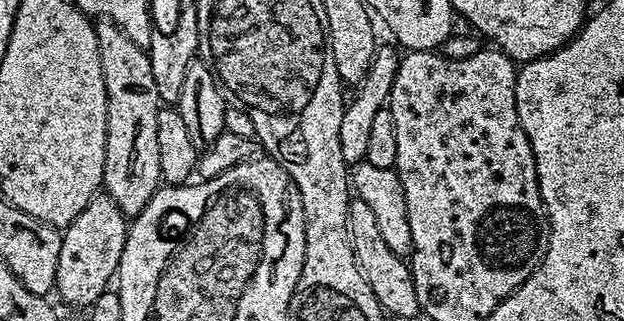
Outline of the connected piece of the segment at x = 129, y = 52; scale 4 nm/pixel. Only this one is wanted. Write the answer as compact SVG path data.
M101 23L96 26L99 43L99 59L103 67L103 83L107 91L107 147L103 167L103 189L119 207L126 218L132 219L147 207L151 195L155 195L162 184L159 167L159 138L155 136L155 119L162 104L151 73L151 59L142 46L136 45L119 25Z

